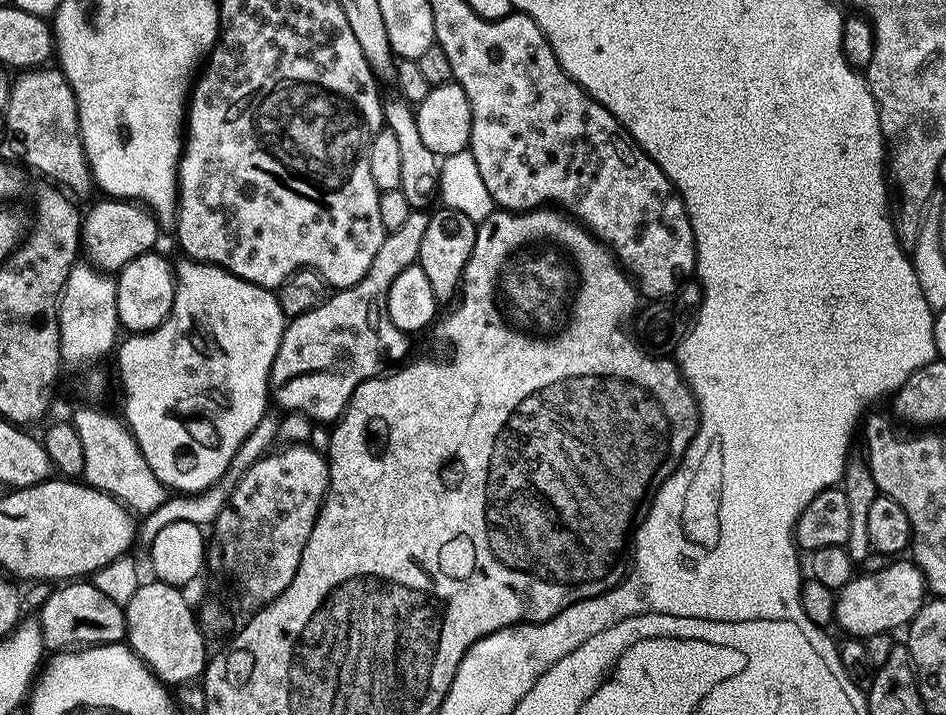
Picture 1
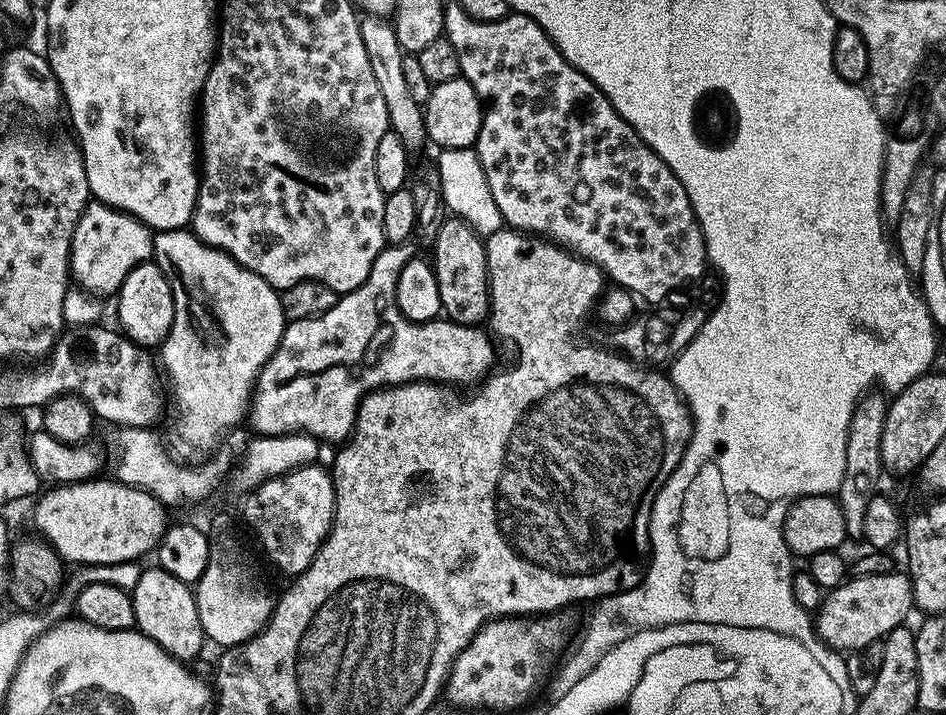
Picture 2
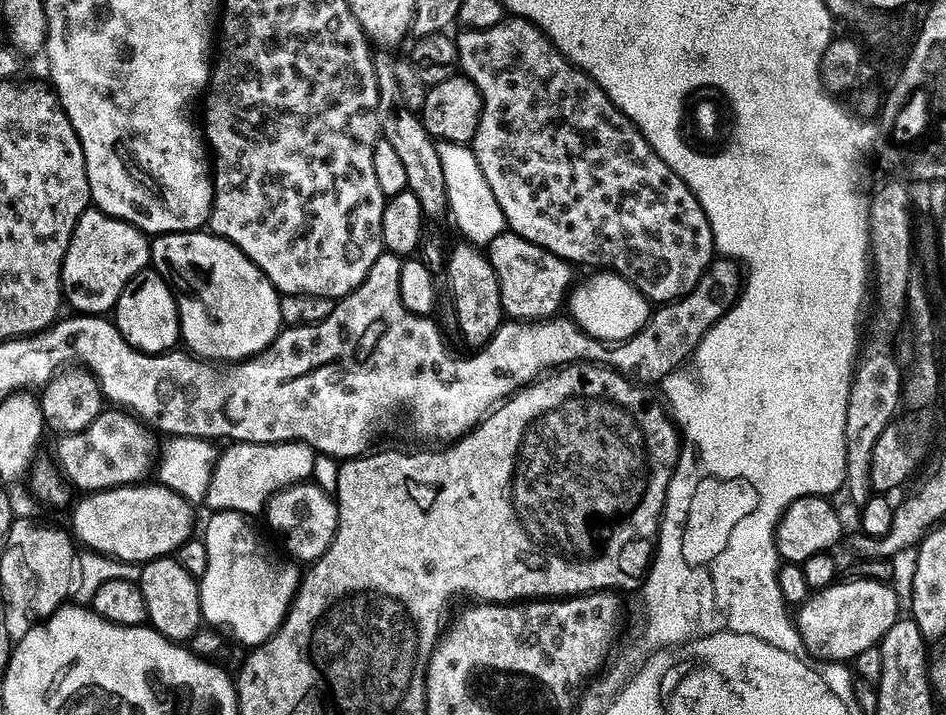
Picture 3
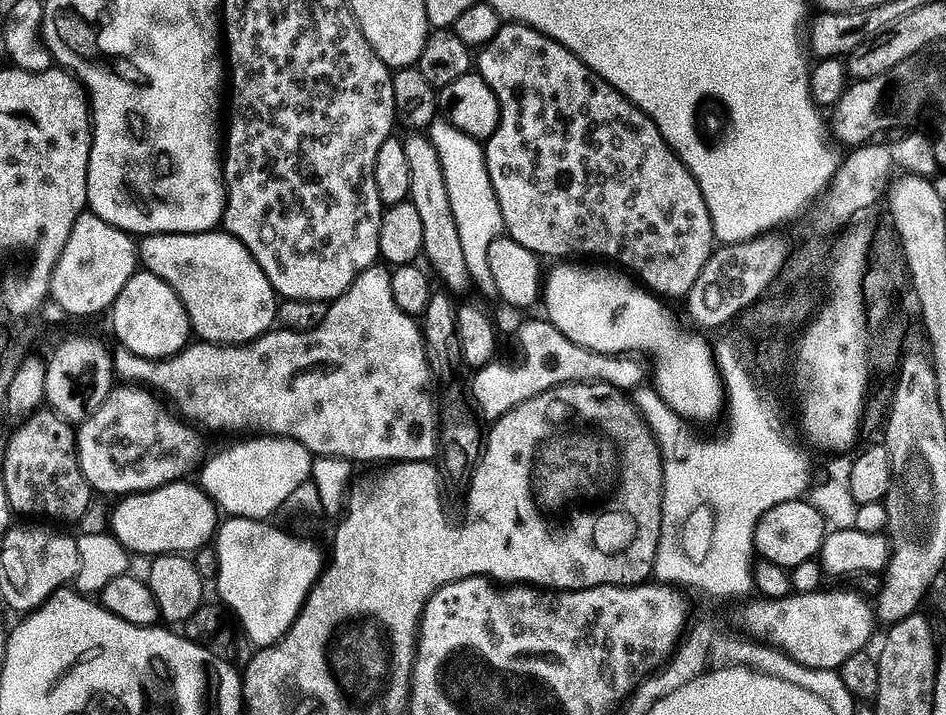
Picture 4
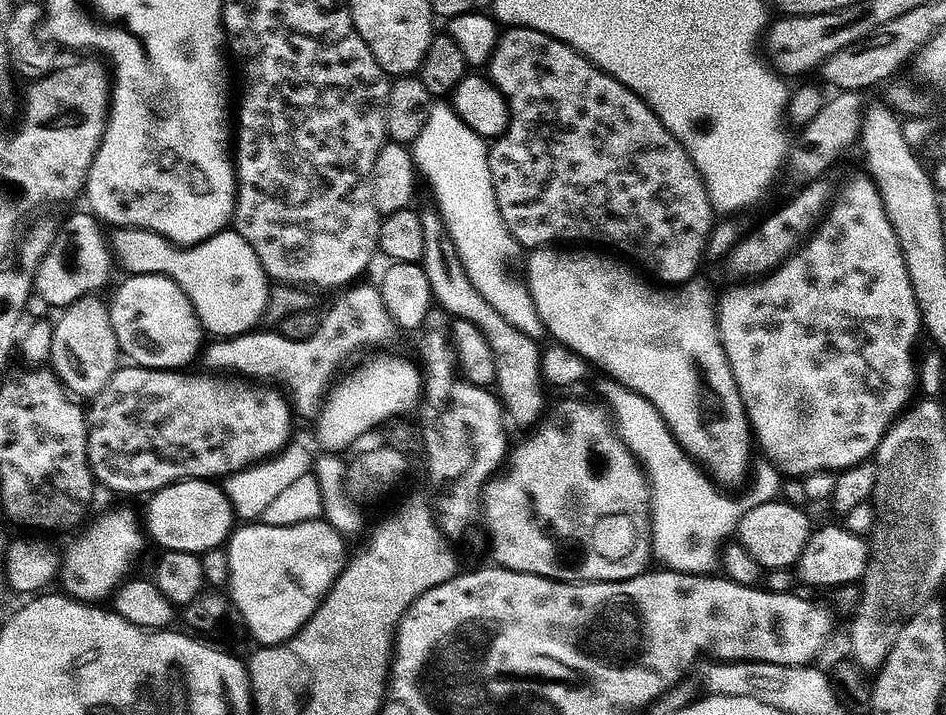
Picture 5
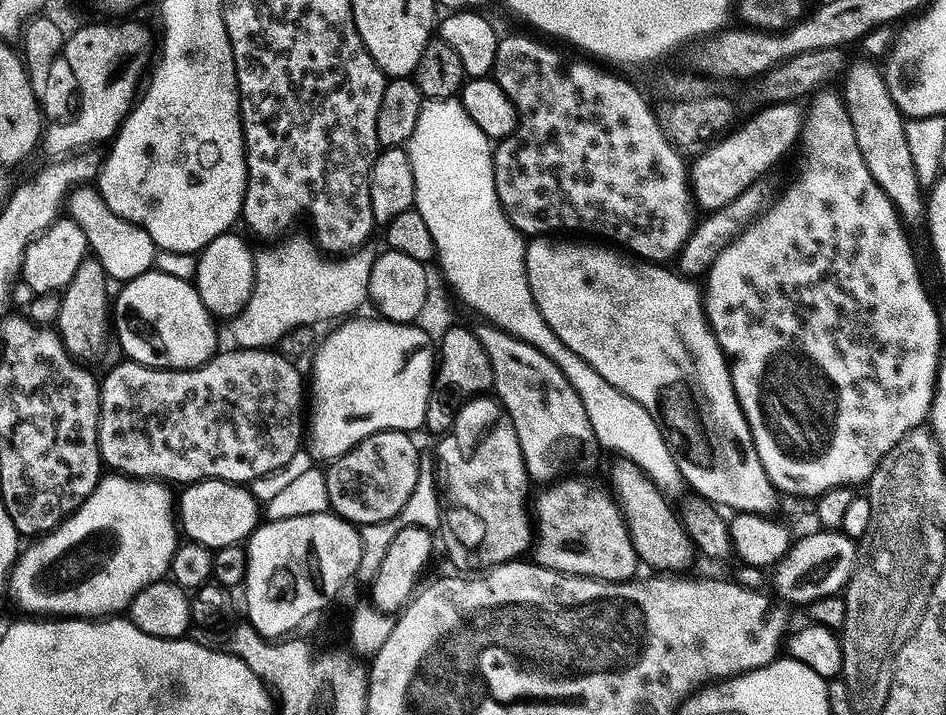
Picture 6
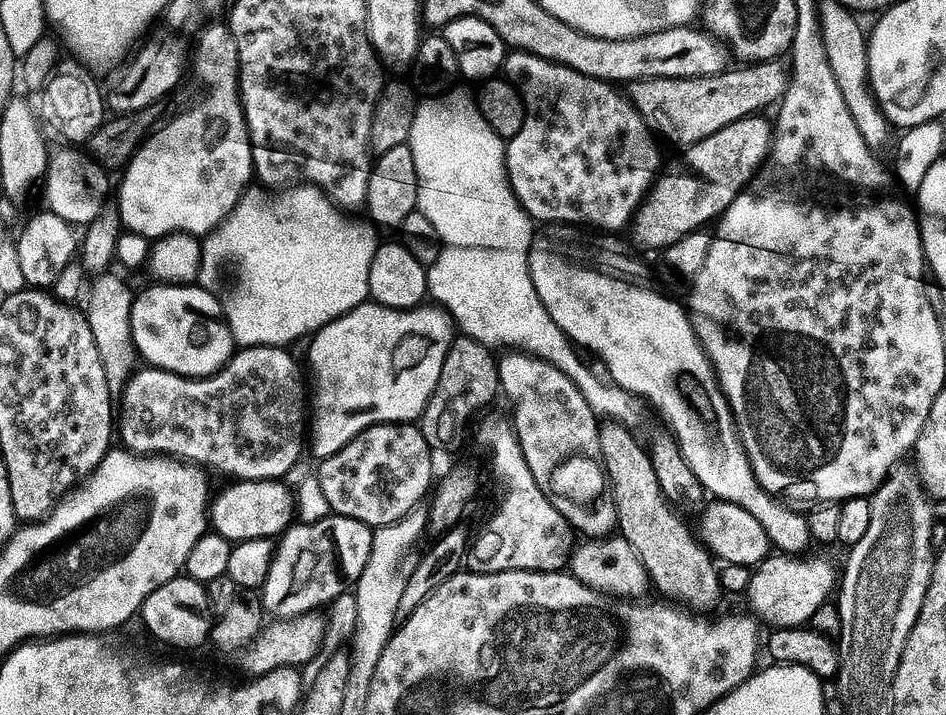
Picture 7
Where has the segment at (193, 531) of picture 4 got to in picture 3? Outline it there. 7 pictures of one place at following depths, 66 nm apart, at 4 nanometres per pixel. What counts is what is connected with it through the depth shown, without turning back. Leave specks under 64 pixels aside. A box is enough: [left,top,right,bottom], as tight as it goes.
[71,483,195,566]

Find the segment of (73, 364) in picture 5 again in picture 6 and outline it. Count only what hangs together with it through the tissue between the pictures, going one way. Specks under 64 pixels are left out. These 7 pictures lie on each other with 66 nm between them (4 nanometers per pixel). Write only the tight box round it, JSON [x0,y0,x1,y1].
[58,258,110,362]

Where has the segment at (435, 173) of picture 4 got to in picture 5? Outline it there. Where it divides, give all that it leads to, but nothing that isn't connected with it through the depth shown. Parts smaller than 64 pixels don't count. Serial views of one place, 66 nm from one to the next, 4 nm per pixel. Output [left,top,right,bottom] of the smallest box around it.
[422,211,546,429]

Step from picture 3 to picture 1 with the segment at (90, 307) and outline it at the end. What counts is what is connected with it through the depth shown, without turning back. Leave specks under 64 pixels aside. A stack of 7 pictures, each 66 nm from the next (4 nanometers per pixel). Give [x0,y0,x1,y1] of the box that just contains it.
[82,198,161,274]

